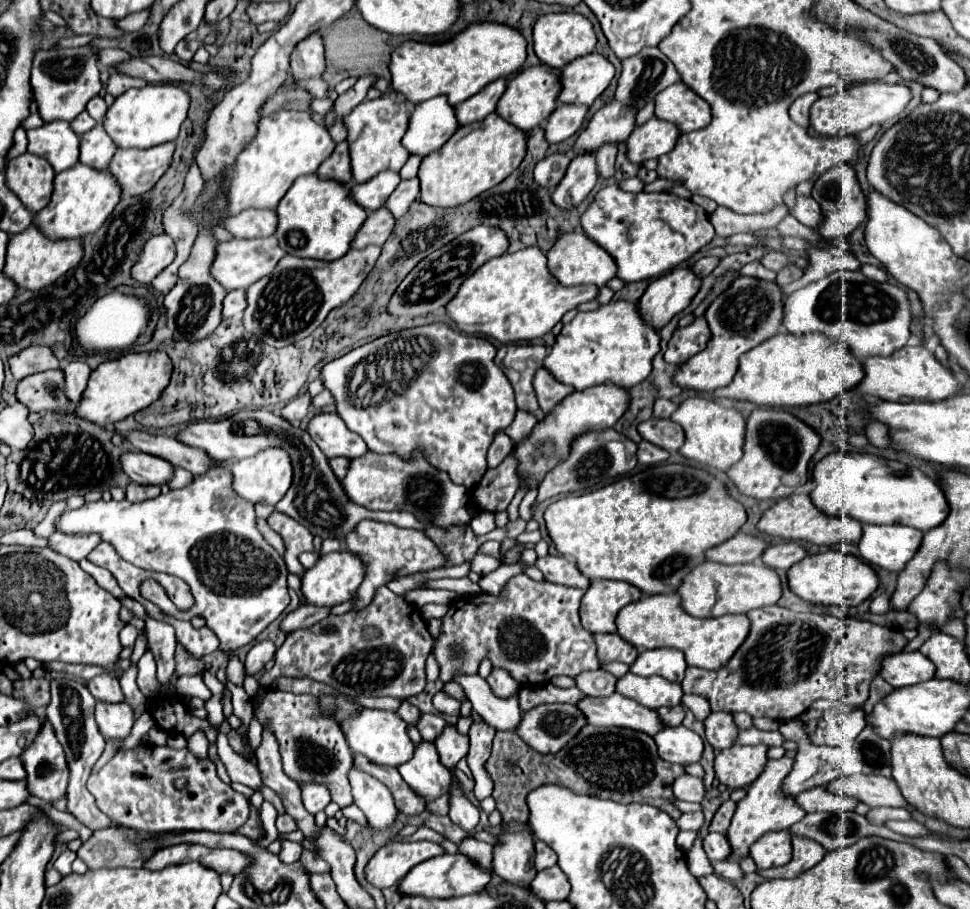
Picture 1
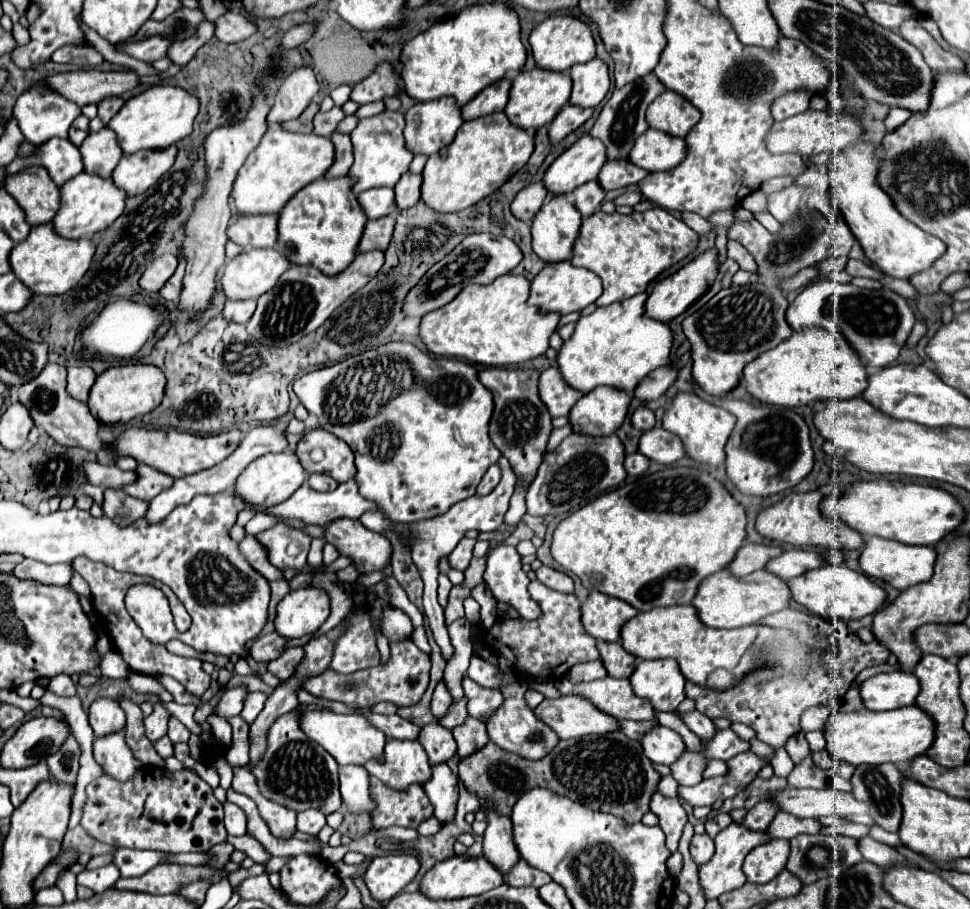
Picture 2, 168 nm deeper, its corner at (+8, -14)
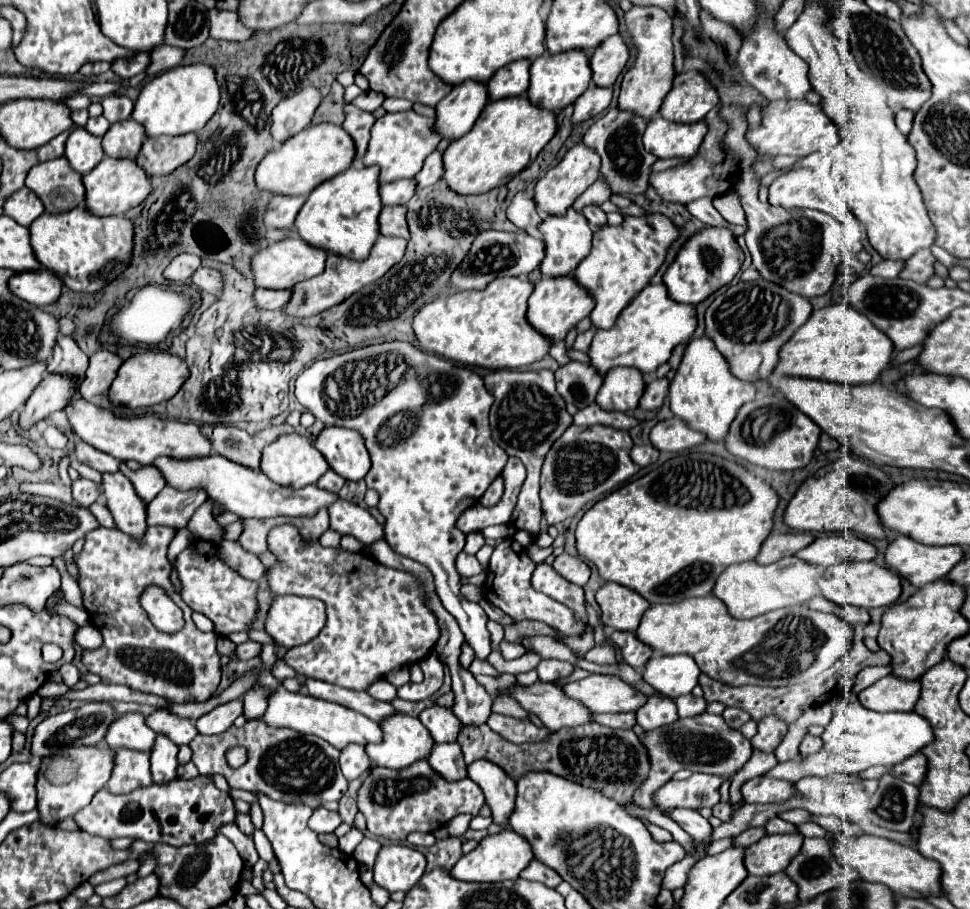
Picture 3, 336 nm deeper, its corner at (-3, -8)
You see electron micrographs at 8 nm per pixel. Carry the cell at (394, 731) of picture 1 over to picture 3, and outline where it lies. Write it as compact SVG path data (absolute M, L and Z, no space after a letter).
M278 686L278 690L270 696L268 710L260 720L264 720L266 724L270 724L274 728L292 728L292 730L302 732L302 734L314 734L314 736L330 742L338 750L346 748L348 744L364 746L364 744L380 744L380 740L382 740L382 732L380 732L378 722L366 718L364 714L354 712L354 710L344 708L344 706L334 704L334 702L324 702L320 698L312 698L308 694L288 692L282 686Z

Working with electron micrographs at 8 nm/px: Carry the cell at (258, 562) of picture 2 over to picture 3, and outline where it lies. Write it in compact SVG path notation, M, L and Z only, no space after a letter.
M224 540L218 546L220 546L220 556L232 568L236 568L244 578L250 578L250 580L262 580L264 578L264 572L268 568L260 562L260 558L256 554L248 552L246 548L240 548L240 544L230 542L230 540Z

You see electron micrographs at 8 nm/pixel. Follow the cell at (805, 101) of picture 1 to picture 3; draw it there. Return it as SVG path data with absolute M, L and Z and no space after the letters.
M760 12L756 28L744 38L736 60L742 78L768 100L802 100L812 90L808 84L808 66L800 56L792 54L784 40L784 32L776 30L774 16L768 16L766 12Z

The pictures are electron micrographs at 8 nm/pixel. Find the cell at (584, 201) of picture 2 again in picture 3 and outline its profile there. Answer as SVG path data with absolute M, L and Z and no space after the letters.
M588 206L582 210L582 214L588 218L592 226L604 226L606 224L606 212L600 206Z

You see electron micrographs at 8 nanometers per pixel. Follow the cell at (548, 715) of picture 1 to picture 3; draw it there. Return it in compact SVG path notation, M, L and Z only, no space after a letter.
M492 714L488 718L488 726L500 734L502 738L514 742L514 744L528 744L528 742L540 742L548 740L548 734L552 734L548 728L540 728L530 722L530 718L512 718L504 714Z

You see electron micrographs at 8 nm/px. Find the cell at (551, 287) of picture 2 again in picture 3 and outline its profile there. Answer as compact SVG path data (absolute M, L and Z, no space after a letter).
M572 274L562 276L562 278L542 278L530 300L528 300L528 322L538 328L542 334L546 334L548 338L552 338L552 342L560 340L566 336L566 332L576 326L584 316L588 316L594 308L594 300L588 294L588 290L584 290L584 286L580 286L576 282L576 278Z

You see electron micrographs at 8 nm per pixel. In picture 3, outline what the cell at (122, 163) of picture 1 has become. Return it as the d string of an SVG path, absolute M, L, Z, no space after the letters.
M196 134L186 136L160 136L146 138L142 144L136 164L152 178L174 172L178 166L188 162L196 152Z

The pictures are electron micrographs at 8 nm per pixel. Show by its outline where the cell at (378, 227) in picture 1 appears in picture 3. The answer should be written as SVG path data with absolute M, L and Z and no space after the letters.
M384 206L380 212L380 234L408 238L406 206Z

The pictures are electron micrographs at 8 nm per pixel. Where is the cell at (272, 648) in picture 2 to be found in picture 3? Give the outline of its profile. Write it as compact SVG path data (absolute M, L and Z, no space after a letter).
M248 640L248 642L244 642L244 644L238 646L238 658L240 660L256 658L256 656L260 656L260 652L262 652L262 644L254 642L254 640Z

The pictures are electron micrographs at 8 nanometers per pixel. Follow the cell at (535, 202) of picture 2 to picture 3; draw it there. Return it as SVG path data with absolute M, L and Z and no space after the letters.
M520 192L514 198L514 202L506 210L506 216L510 222L514 222L522 230L532 230L542 222L540 214L536 212L536 202L532 200L532 194L528 192Z

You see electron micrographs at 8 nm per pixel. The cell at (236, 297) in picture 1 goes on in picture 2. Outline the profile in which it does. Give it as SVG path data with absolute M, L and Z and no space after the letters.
M229 300L225 304L225 308L223 308L223 316L229 322L241 322L241 324L245 324L253 316L255 308L257 308L257 300L239 300L239 302Z

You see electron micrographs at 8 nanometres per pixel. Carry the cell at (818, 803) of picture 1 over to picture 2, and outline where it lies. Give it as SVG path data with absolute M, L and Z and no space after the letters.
M777 812L773 822L767 828L767 834L771 840L783 838L783 840L791 840L799 834L817 834L821 830L821 824L817 820L811 818L795 818L791 814L783 814Z

